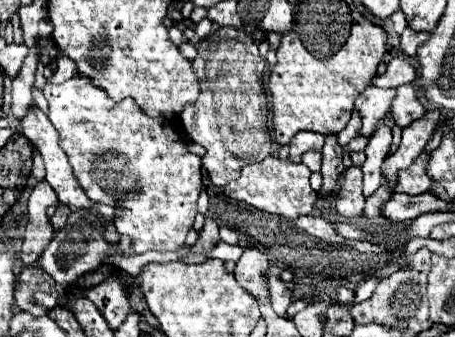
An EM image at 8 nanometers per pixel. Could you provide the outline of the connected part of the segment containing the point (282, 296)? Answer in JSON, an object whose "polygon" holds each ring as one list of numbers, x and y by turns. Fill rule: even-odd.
{"polygon":[[269,273,269,291,271,291,271,299,273,299,273,311,281,317,287,317,285,311,291,303,291,293,273,273]]}

